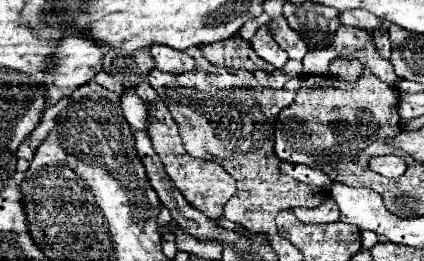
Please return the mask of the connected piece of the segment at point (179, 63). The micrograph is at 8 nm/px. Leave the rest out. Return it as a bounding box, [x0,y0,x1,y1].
[152,45,194,73]

